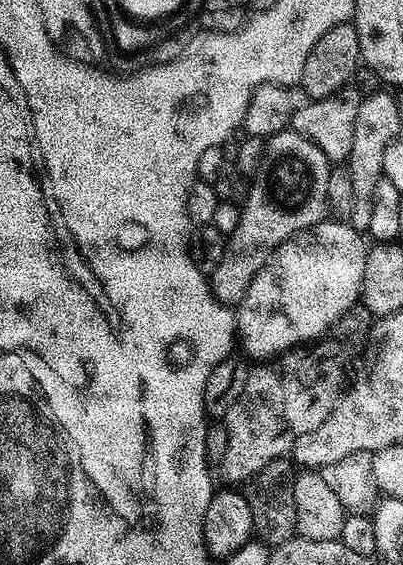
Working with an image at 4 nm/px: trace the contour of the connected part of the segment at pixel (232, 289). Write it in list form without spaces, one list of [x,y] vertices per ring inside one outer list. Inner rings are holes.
[[[285,131],[267,138],[264,160],[251,178],[252,190],[242,201],[238,227],[227,234],[228,246],[222,263],[210,274],[215,301],[229,307],[239,306],[250,283],[284,241],[309,229],[329,216],[326,186],[333,166],[328,157],[300,133]]]

